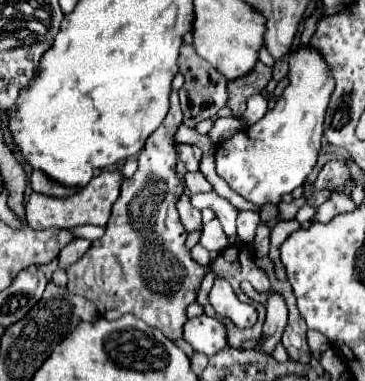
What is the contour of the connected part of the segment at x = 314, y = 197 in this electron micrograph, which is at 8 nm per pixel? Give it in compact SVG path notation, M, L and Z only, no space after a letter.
M306 180L304 182L304 196L306 196L306 202L310 206L320 206L324 200L328 200L330 190L316 190L316 186Z

